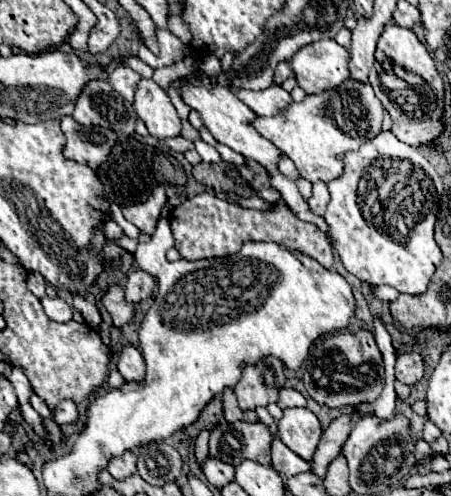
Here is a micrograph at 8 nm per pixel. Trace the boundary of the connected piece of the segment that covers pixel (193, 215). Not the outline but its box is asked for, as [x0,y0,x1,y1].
[169,193,333,269]

